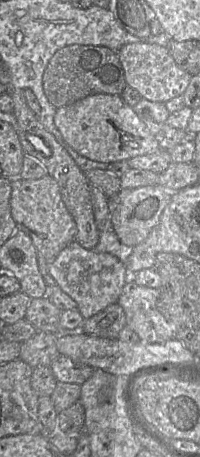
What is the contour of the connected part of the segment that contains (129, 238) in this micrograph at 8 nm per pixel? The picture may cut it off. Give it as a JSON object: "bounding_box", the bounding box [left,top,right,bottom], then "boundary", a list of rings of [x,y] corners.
{"bounding_box":[108,185,173,247],"boundary":[[[150,185],[134,189],[121,189],[118,193],[109,197],[108,207],[111,221],[119,240],[131,247],[143,242],[159,223],[160,217],[170,202],[173,193],[159,185]]]}

